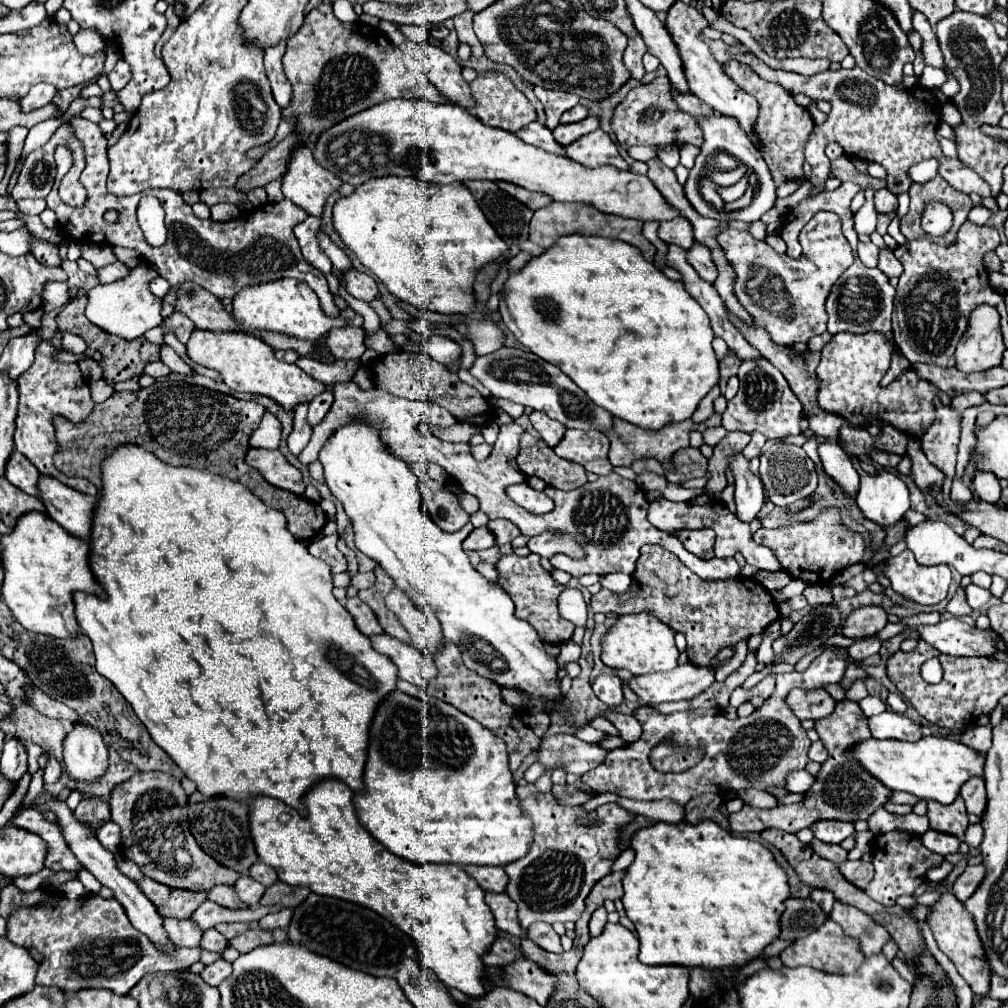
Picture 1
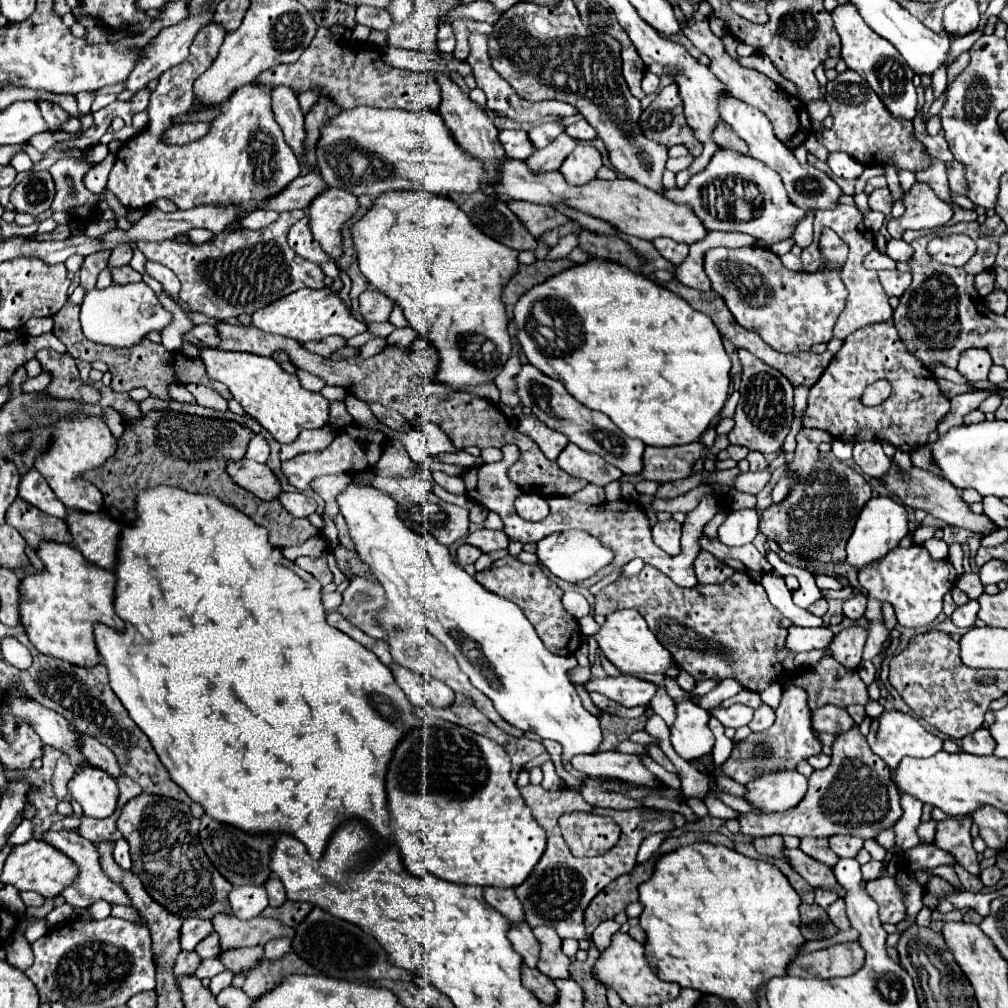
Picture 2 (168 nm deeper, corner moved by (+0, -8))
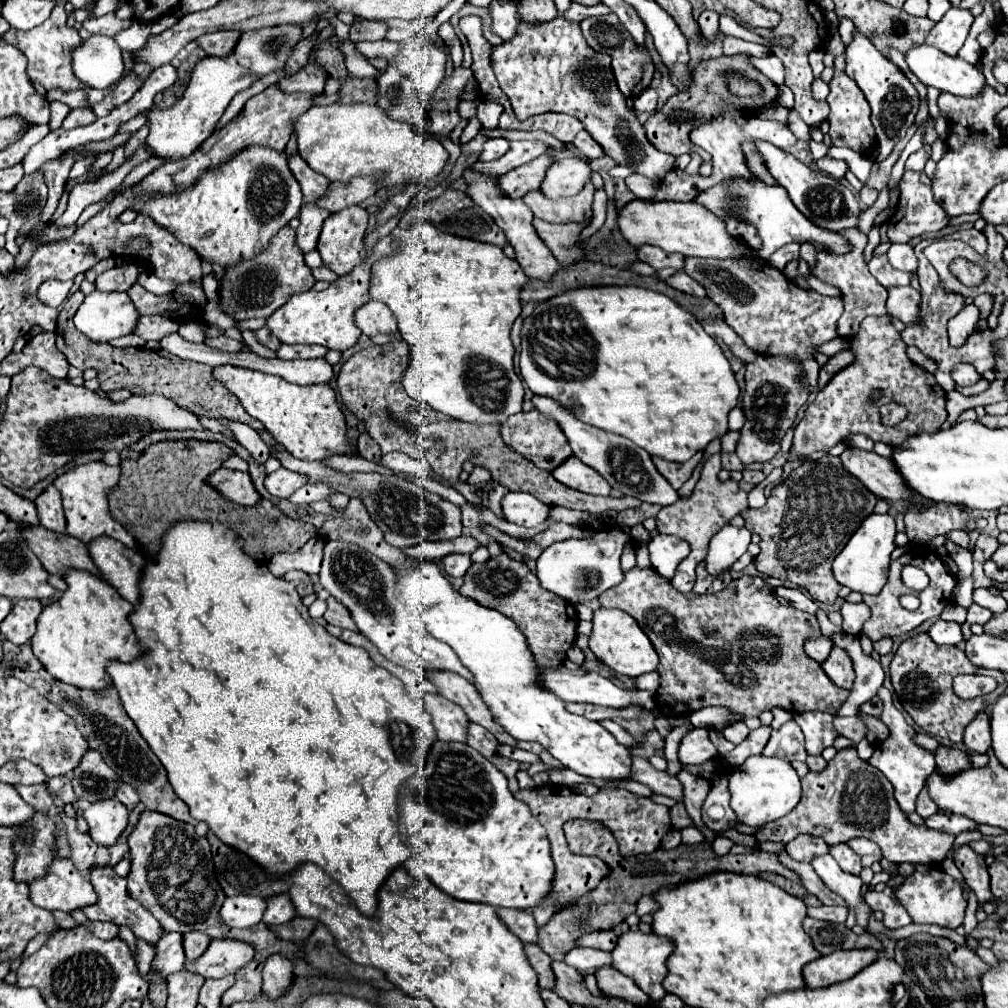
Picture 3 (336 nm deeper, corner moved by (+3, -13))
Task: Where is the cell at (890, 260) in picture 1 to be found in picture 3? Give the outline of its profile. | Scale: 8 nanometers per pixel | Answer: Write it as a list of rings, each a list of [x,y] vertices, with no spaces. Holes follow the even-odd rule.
[[[894,285],[888,289],[886,309],[892,317],[900,319],[906,325],[918,323],[918,299],[920,299],[920,293],[914,287]]]

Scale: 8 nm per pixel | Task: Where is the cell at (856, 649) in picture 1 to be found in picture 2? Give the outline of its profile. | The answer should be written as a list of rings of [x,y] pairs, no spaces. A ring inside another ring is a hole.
[[[913,544],[911,548],[895,548],[891,554],[887,554],[881,562],[875,566],[867,566],[859,572],[859,584],[867,590],[867,612],[865,618],[869,622],[867,626],[867,644],[863,652],[863,660],[873,660],[889,636],[889,630],[883,622],[883,602],[889,602],[895,608],[897,624],[905,628],[919,628],[929,626],[943,610],[943,596],[955,586],[957,572],[949,560],[937,562],[929,558],[925,546]]]

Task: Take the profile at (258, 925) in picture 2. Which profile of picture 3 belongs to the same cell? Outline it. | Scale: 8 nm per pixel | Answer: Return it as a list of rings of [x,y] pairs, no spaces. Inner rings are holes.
[[[212,939],[210,947],[200,959],[186,961],[184,969],[196,971],[202,977],[218,979],[222,975],[236,973],[240,967],[244,967],[248,961],[252,961],[256,955],[254,945],[234,939]]]

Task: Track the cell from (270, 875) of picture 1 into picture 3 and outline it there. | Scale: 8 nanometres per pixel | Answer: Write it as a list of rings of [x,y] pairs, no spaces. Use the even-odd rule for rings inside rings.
[[[286,893],[282,895],[274,895],[274,897],[268,897],[266,899],[268,903],[268,909],[264,913],[264,923],[270,923],[270,925],[280,925],[280,923],[286,923],[290,921],[292,917],[296,917],[296,911],[292,907],[292,901]]]

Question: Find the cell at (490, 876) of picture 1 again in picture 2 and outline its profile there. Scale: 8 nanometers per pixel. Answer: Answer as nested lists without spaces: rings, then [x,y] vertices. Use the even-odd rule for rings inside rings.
[[[483,888],[485,900],[499,910],[509,922],[525,922],[525,910],[521,910],[521,902],[515,896],[515,890],[509,888]]]

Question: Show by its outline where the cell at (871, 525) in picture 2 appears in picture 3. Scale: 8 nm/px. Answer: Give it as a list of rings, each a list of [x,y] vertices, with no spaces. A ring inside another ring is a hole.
[[[880,513],[868,515],[862,521],[862,525],[858,527],[858,531],[854,533],[854,537],[846,543],[842,553],[834,559],[832,571],[834,571],[836,581],[850,587],[852,591],[876,595],[886,583],[886,575],[888,575],[888,567],[890,567],[890,555],[896,549],[894,537],[896,537],[896,521],[892,515],[888,515],[888,513],[886,515],[880,515]]]

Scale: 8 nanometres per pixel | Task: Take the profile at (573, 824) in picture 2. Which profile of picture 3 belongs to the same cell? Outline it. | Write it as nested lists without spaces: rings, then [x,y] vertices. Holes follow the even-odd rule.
[[[588,819],[566,821],[564,835],[574,854],[590,855],[590,851],[592,851],[592,855],[600,857],[602,861],[606,861],[610,865],[612,873],[594,891],[590,891],[582,899],[578,899],[578,903],[574,907],[562,911],[562,913],[556,913],[538,931],[538,945],[542,947],[542,951],[546,951],[556,961],[562,961],[564,953],[570,951],[572,947],[576,947],[574,939],[578,939],[580,935],[584,935],[588,931],[604,931],[604,929],[610,929],[610,927],[622,923],[630,913],[636,911],[636,901],[640,895],[652,895],[664,885],[676,885],[686,879],[696,879],[710,871],[734,871],[734,873],[748,873],[748,875],[756,875],[760,871],[772,871],[772,873],[784,875],[792,881],[800,881],[798,873],[784,867],[776,853],[766,853],[766,851],[750,851],[744,855],[726,853],[726,855],[718,857],[712,851],[712,845],[708,841],[704,841],[698,845],[678,845],[676,849],[670,849],[670,851],[656,849],[654,853],[648,853],[648,855],[624,859],[624,857],[620,857],[618,843],[612,837],[608,827],[604,827],[598,821],[588,821]],[[584,833],[590,839],[588,843],[582,843]]]

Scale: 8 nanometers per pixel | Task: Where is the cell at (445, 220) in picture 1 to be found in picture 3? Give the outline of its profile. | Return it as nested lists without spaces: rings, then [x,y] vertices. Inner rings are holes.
[[[430,221],[414,223],[408,229],[394,229],[396,249],[378,259],[370,267],[370,297],[390,307],[396,317],[396,332],[410,345],[410,367],[402,379],[406,393],[426,403],[436,411],[444,411],[454,419],[474,423],[504,423],[510,415],[502,411],[486,411],[472,401],[466,385],[466,371],[472,357],[480,357],[488,363],[496,363],[504,369],[508,381],[518,381],[514,375],[514,347],[510,341],[510,329],[514,319],[520,315],[520,289],[526,283],[518,261],[508,259],[500,247],[478,243],[472,239],[448,235]]]

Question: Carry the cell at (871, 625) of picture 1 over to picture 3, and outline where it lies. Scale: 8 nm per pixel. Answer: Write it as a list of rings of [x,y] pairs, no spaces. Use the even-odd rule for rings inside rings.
[[[832,647],[828,659],[822,663],[826,675],[844,689],[850,689],[854,683],[854,665],[850,655],[842,647]]]

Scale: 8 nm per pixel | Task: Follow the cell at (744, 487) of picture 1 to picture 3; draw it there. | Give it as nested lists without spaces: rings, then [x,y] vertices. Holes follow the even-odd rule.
[[[726,525],[710,541],[710,551],[706,555],[708,571],[718,575],[730,571],[730,565],[746,553],[750,545],[750,531],[746,527]]]

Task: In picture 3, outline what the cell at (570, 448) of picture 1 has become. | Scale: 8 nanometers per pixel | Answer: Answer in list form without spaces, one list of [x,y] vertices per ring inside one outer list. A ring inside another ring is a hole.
[[[568,457],[564,463],[560,463],[560,467],[552,471],[552,475],[566,487],[572,487],[582,493],[590,493],[590,495],[610,493],[608,481],[602,475],[598,475],[598,471],[584,465],[578,457]]]

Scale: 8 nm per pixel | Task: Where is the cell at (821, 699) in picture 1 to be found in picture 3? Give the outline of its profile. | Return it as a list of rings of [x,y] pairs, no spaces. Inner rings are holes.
[[[834,717],[834,729],[838,731],[838,735],[848,737],[854,743],[860,743],[866,735],[866,727],[858,717]]]

